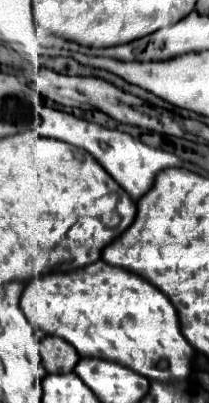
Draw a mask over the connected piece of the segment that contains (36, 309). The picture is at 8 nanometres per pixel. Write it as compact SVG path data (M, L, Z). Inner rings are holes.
M99 260L87 268L73 270L73 272L41 274L27 282L19 304L33 328L39 328L49 336L59 336L67 340L71 346L75 346L79 356L113 360L145 378L161 380L161 382L185 380L191 372L193 348L189 346L189 342L183 338L179 330L177 310L173 308L169 298L161 294L161 290L157 290L153 284L149 284L145 278L141 278L131 270L111 266Z

